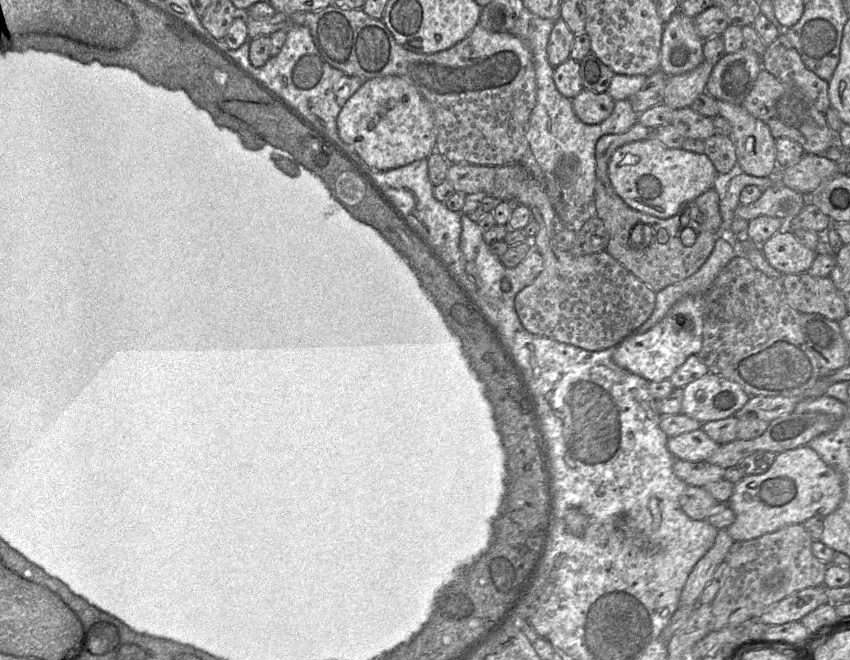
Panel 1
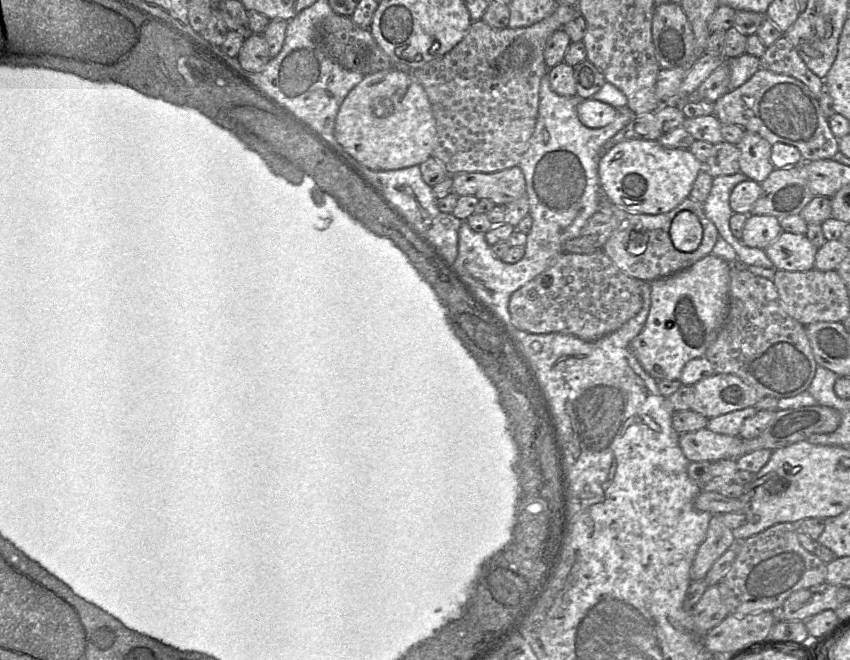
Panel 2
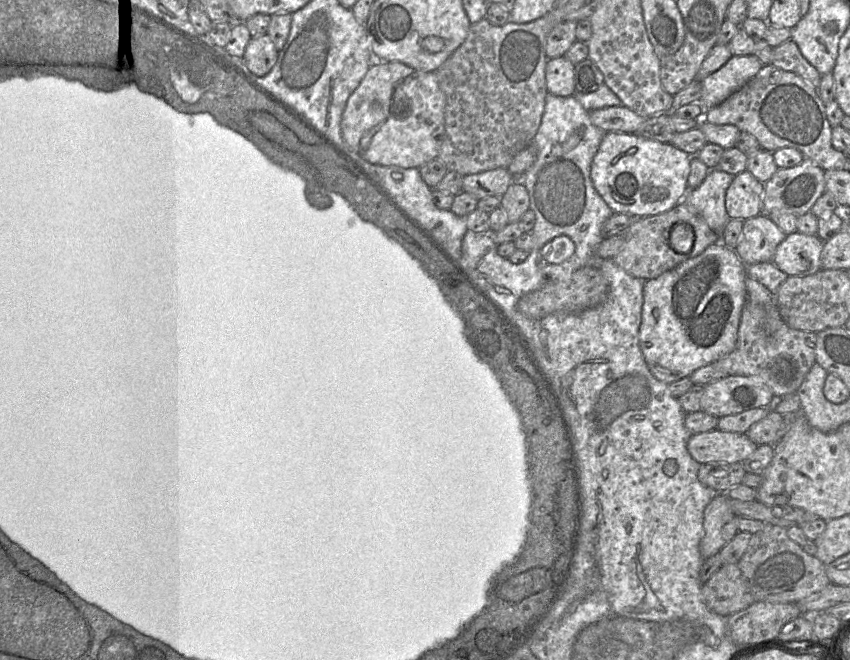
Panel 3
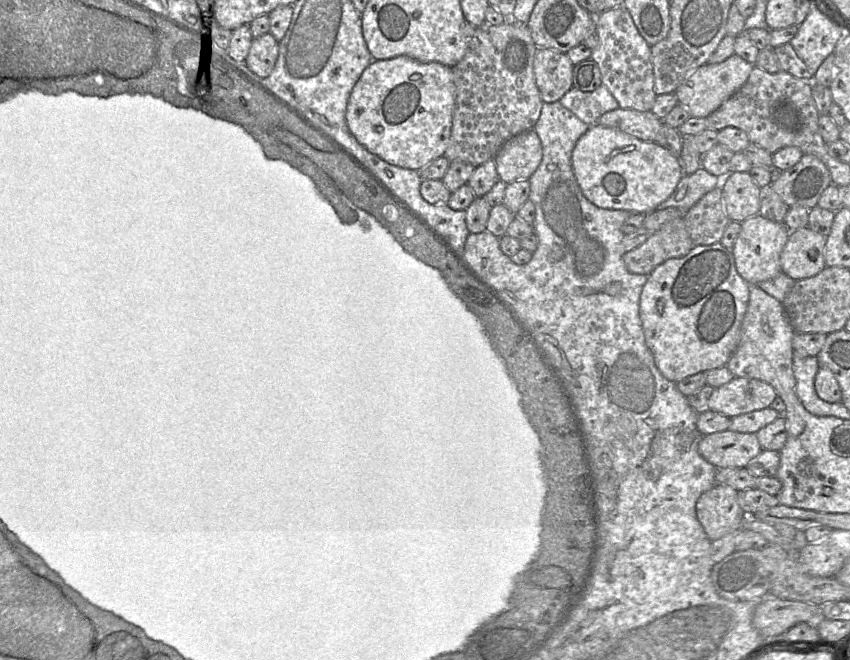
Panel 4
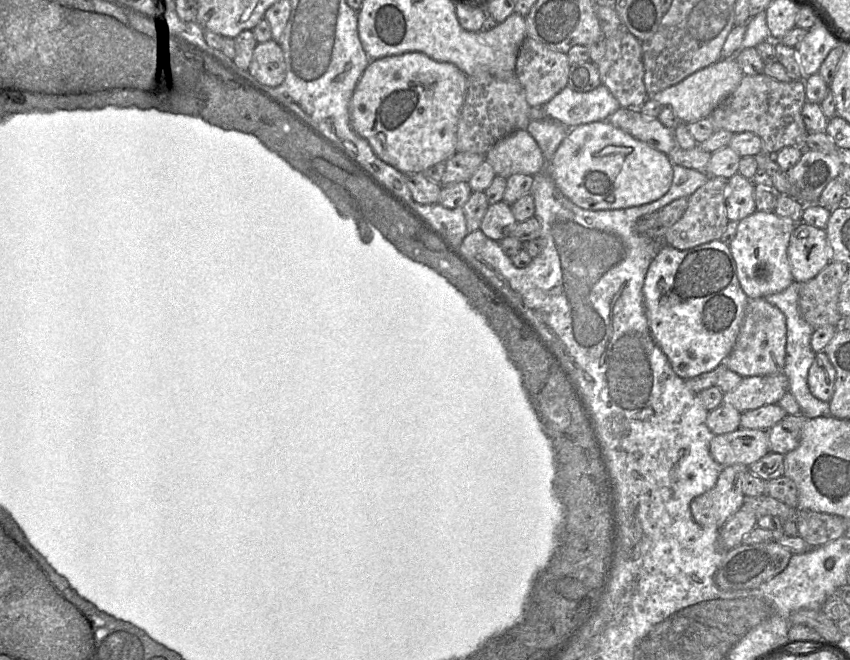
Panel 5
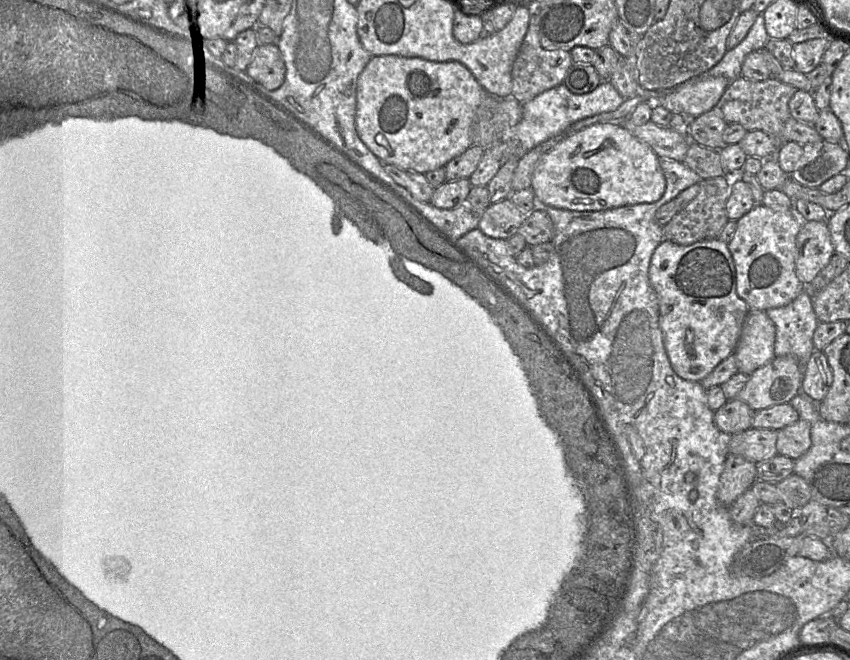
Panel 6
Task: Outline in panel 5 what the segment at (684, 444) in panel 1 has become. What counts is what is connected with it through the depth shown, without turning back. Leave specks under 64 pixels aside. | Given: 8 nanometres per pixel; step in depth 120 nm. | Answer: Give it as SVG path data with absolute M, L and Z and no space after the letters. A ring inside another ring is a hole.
M738 428L730 433L715 435L709 445L710 454L722 467L737 464L749 467L770 452L767 431Z

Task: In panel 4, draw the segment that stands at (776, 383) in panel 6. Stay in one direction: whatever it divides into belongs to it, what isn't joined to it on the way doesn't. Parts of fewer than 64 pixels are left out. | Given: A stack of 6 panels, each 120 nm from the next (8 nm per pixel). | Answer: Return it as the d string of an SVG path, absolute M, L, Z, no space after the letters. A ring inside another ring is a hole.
M735 377L730 382L714 388L709 399L709 408L732 418L769 408L776 396L775 389L764 381Z

